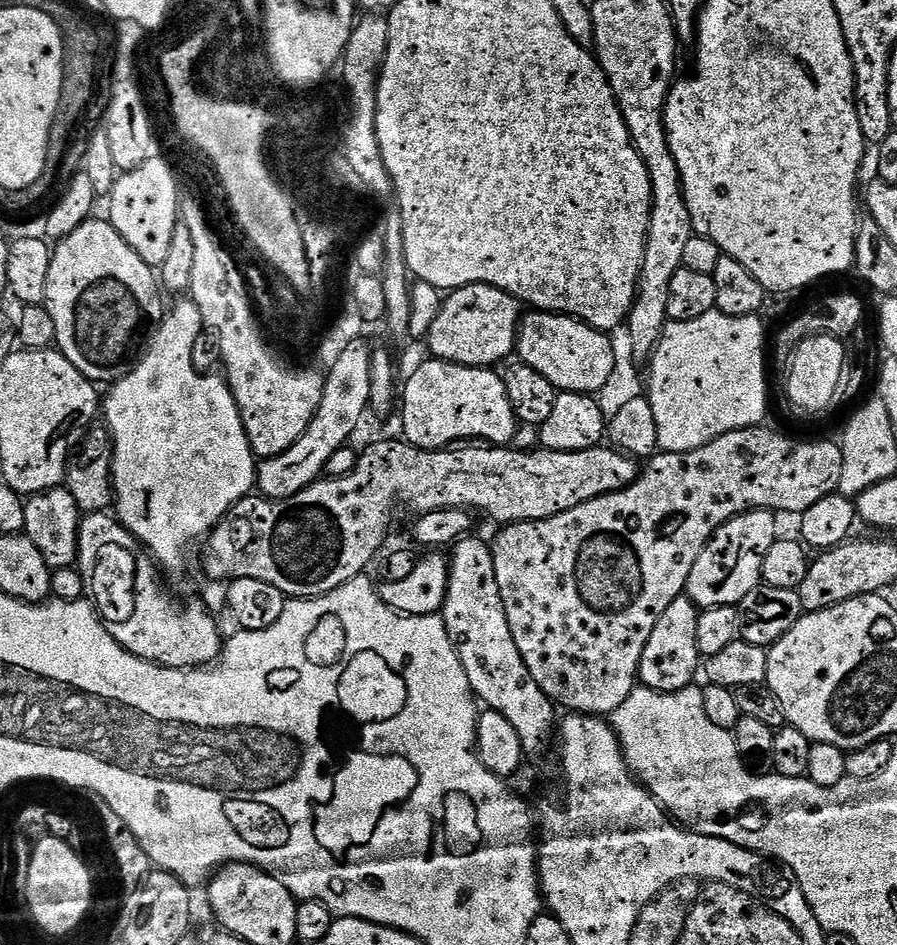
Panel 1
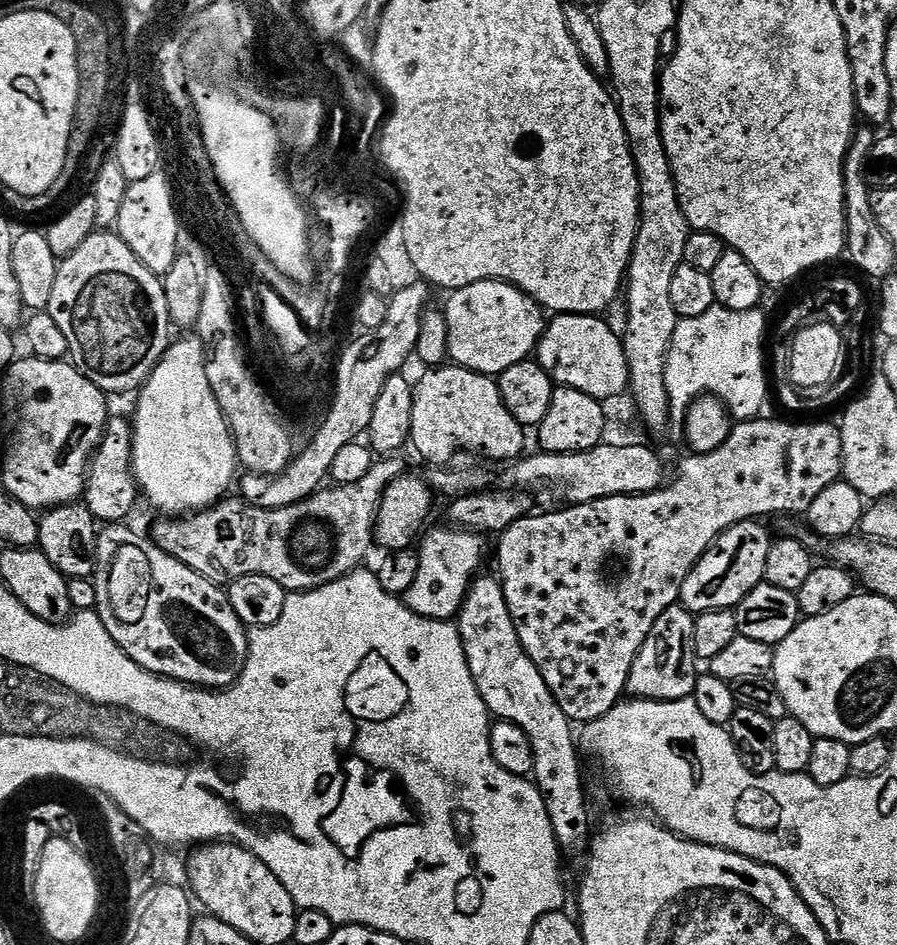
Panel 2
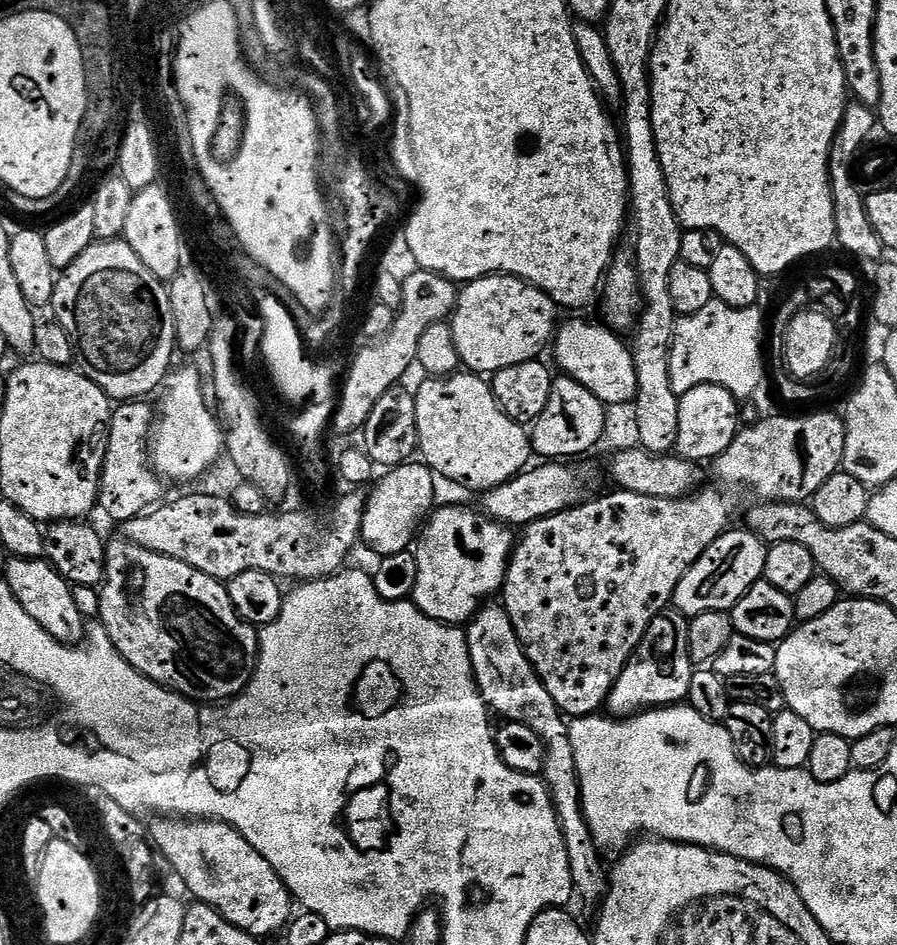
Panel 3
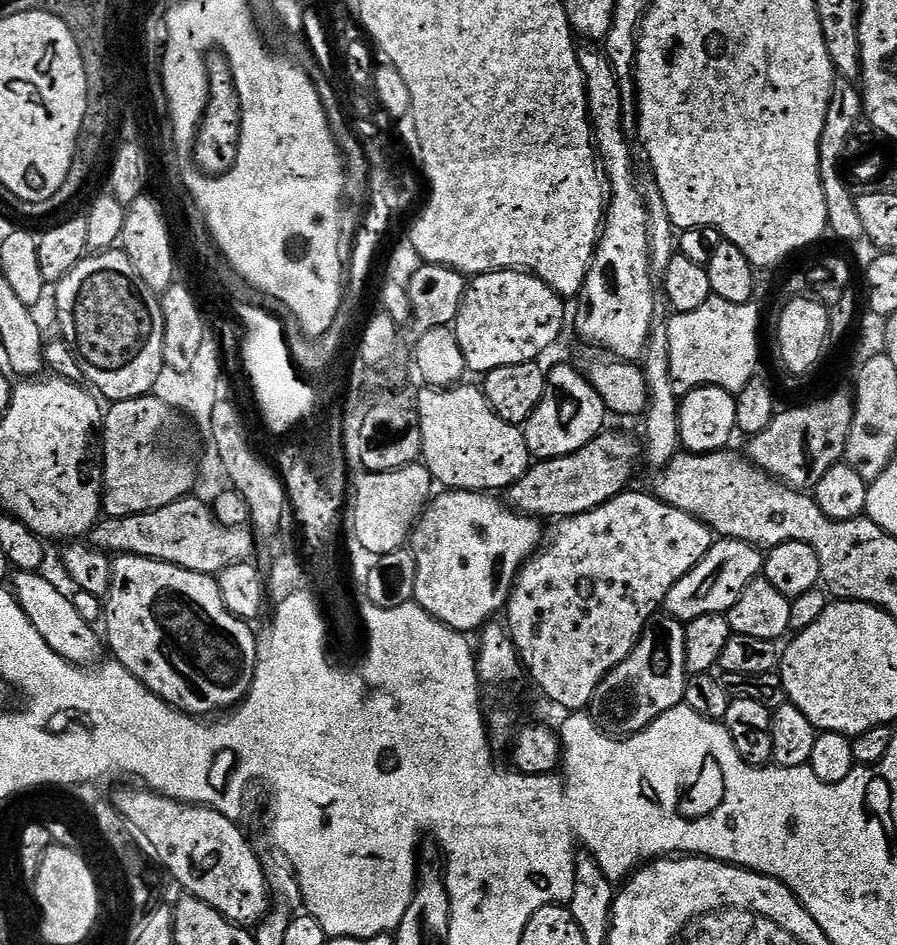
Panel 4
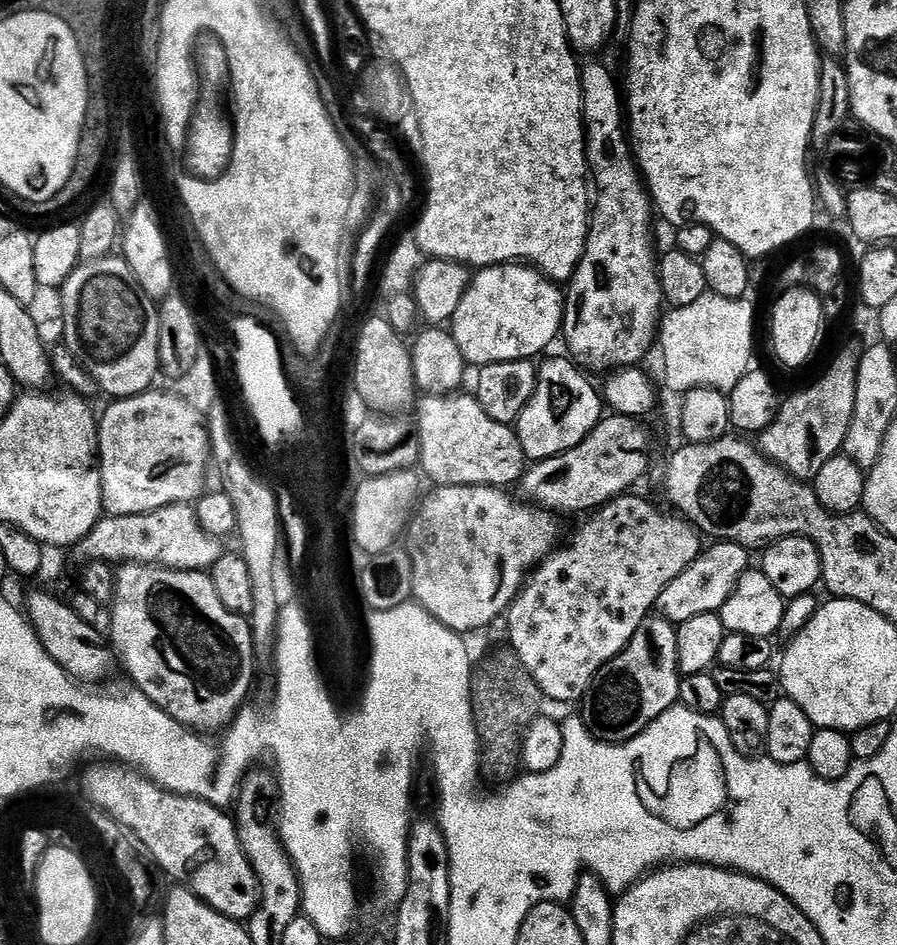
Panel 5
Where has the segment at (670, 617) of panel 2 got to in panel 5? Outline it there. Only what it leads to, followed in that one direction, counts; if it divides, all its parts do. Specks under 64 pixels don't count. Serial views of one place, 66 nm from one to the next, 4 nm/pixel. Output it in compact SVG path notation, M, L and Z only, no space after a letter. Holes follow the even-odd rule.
M659 614L647 616L634 638L592 680L582 715L593 736L607 744L625 744L642 734L680 699L677 625Z

